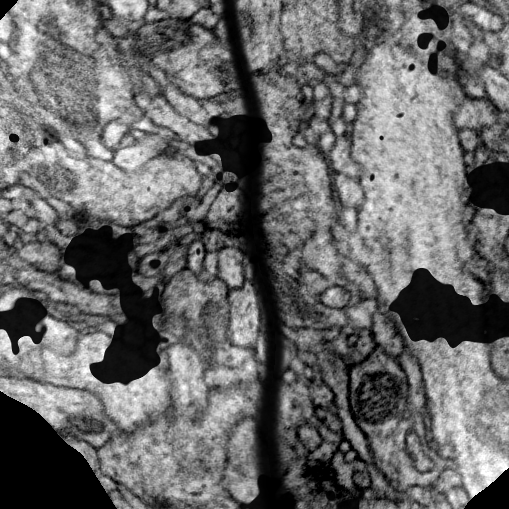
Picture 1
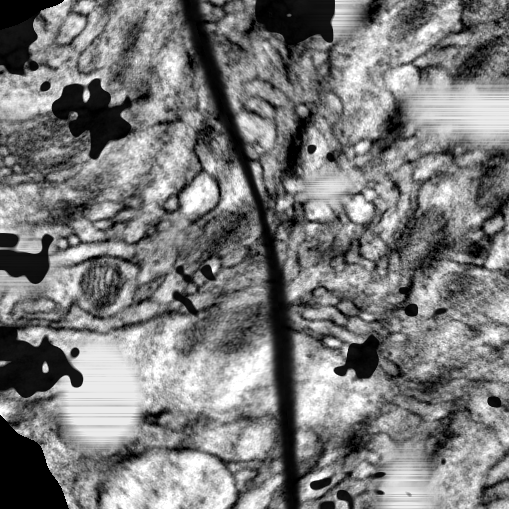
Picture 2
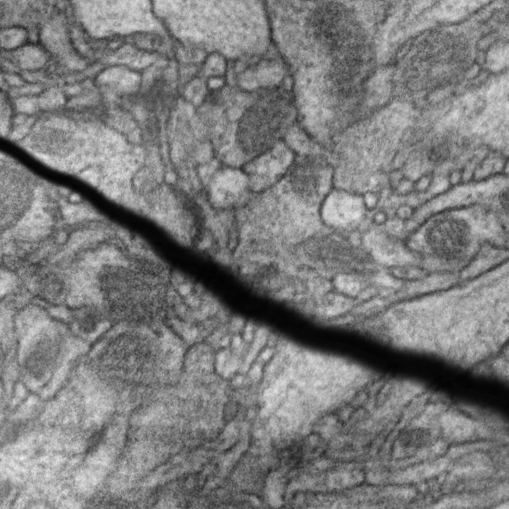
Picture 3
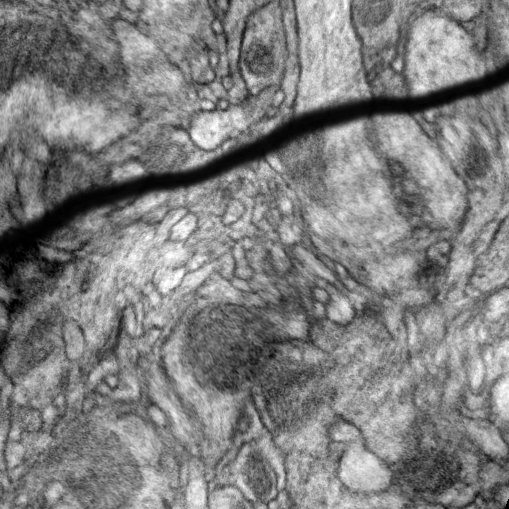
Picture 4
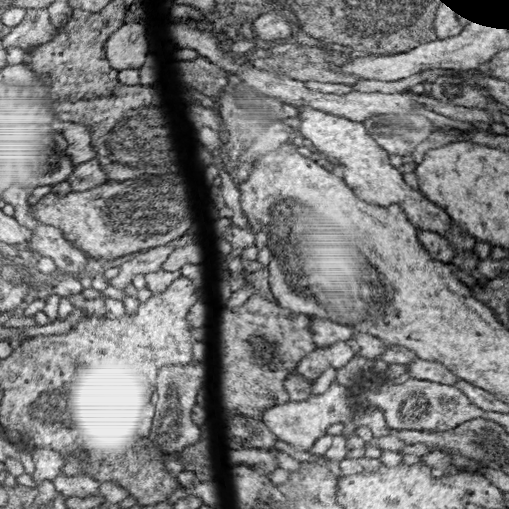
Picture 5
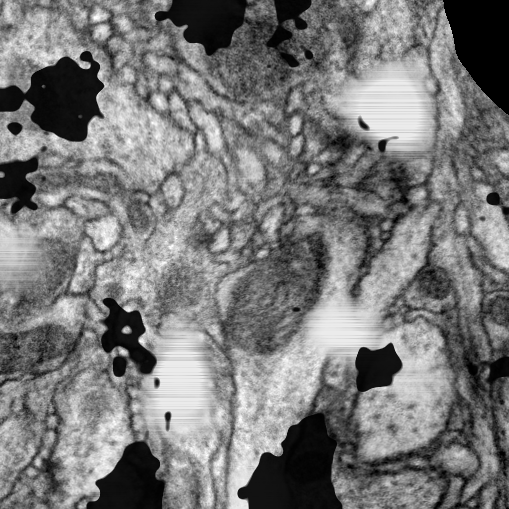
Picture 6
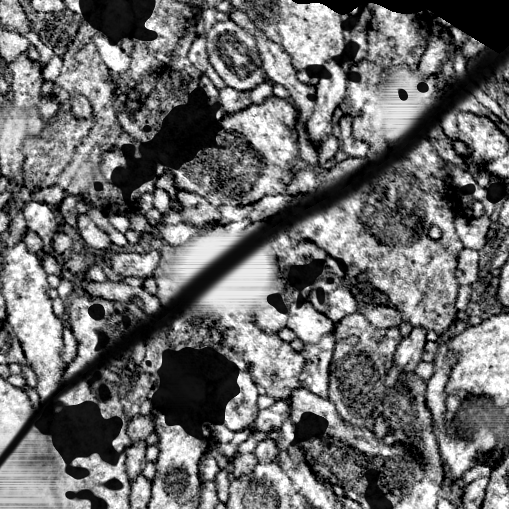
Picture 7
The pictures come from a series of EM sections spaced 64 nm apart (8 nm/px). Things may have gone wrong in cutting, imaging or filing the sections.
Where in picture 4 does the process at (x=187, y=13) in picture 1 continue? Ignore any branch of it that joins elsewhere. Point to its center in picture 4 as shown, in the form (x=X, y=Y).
(x=254, y=479)

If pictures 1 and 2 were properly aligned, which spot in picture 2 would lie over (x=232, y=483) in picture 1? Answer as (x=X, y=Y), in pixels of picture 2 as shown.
(x=109, y=70)

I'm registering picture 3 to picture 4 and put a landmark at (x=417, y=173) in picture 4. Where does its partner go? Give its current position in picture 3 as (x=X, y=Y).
(x=387, y=390)

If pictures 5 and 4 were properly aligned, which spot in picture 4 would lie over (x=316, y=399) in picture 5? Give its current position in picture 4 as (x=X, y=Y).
(x=233, y=134)

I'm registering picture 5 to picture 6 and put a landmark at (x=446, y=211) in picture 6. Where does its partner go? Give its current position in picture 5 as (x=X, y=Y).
(x=307, y=95)

